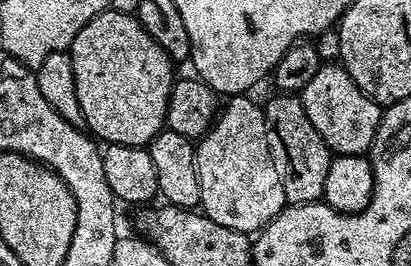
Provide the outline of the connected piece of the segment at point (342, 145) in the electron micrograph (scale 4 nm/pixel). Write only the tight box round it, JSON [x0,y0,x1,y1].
[301,63,383,155]

